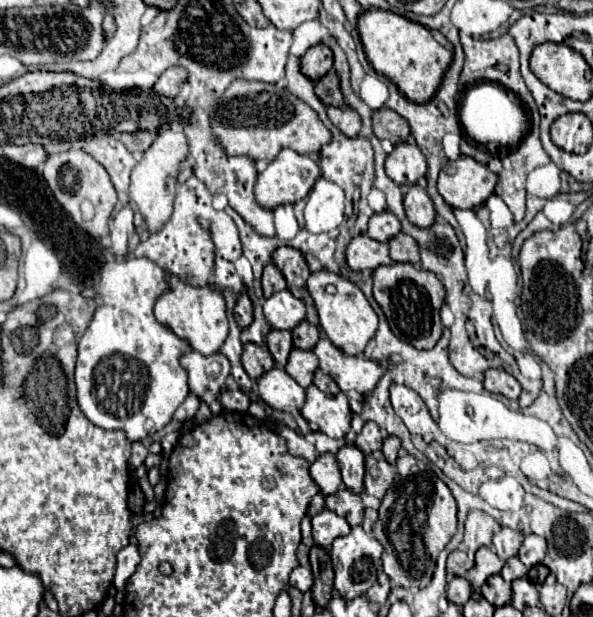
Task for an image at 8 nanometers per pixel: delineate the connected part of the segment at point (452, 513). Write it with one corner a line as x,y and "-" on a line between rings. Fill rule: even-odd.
408,454
404,458
398,458
396,466
396,482
382,498
382,506
378,510
380,516
372,532
376,540
384,544
382,562
390,582
394,586
416,592
430,584
436,568
436,556
456,534
458,508
450,488
434,472
426,472
428,466
422,460

